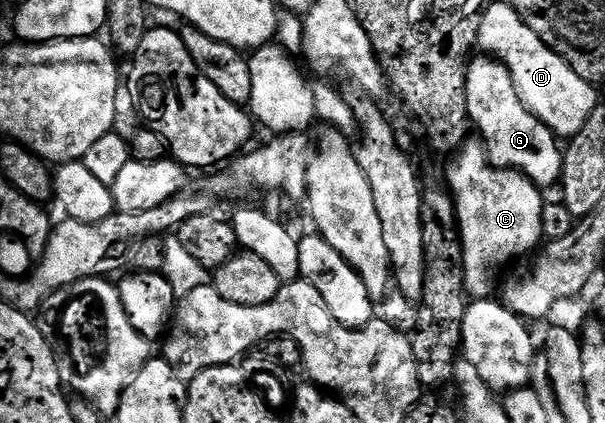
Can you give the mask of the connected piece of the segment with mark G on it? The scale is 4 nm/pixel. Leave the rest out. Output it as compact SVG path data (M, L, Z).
M489 56L478 57L474 57L466 67L465 93L468 119L482 133L479 134L489 161L496 168L524 173L538 187L554 187L560 181L564 160L558 137L527 110L505 64Z

